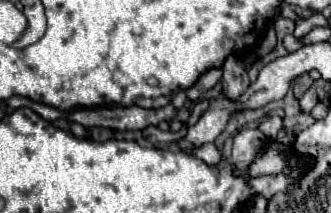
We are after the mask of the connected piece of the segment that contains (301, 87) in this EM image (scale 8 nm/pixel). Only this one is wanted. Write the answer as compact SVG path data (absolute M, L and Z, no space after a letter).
M301 74L301 76L297 76L297 78L293 80L293 92L295 92L295 96L301 98L301 96L309 90L311 84L313 84L313 80L309 78L309 74Z

